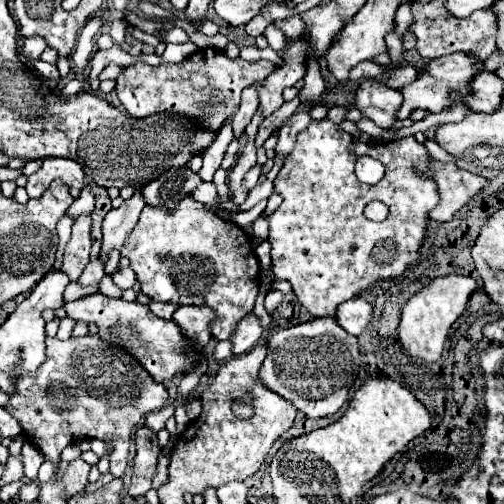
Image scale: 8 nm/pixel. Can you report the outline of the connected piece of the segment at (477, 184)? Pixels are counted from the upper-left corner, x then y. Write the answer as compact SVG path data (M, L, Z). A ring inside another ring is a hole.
M429 161L425 167L419 167L425 175L433 177L439 185L441 201L439 205L429 213L435 221L451 221L455 213L471 203L473 197L481 195L481 191L487 187L487 179L469 171L459 169L453 163L441 163L441 161Z

